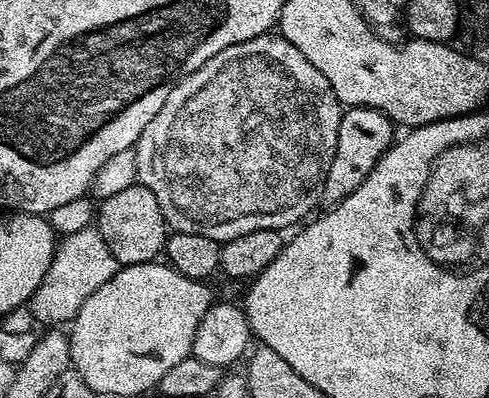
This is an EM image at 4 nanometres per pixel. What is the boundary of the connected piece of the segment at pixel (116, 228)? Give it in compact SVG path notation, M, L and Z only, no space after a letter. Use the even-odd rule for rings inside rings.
M140 182L127 186L120 194L111 194L111 198L100 201L95 227L107 242L111 254L121 266L127 264L148 264L156 261L165 251L167 225L159 198L147 190Z

